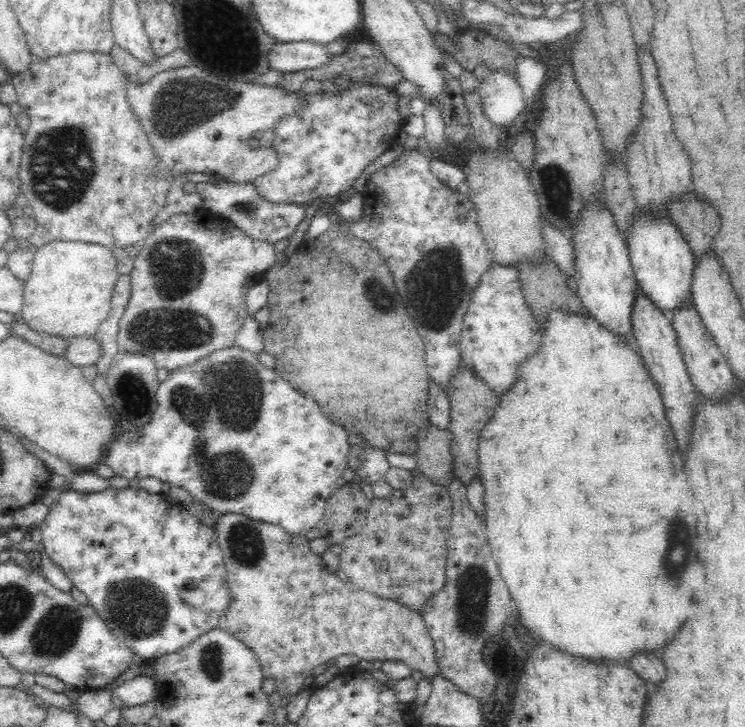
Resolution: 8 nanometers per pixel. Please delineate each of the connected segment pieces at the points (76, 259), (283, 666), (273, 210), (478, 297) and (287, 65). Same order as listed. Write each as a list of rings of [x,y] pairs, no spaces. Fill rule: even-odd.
[[[50,240],[35,250],[18,316],[30,329],[41,333],[69,339],[95,335],[110,312],[119,276],[113,250],[98,244]]]
[[[234,513],[220,514],[214,527],[223,552],[230,596],[218,628],[229,632],[256,653],[264,678],[274,678],[275,691],[282,698],[296,695],[311,680],[314,668],[342,654],[354,654],[365,661],[402,661],[426,678],[439,672],[433,640],[421,613],[396,600],[359,589],[350,581],[343,581],[337,574],[328,572],[322,565],[321,555],[310,549],[307,537],[293,535],[278,525]]]
[[[204,178],[196,183],[195,191],[201,196],[202,207],[210,210],[217,218],[226,220],[255,240],[275,245],[279,241],[288,243],[298,225],[304,220],[307,208],[300,204],[273,204],[260,196],[252,184],[232,184],[224,181],[216,185]]]
[[[492,262],[491,268],[481,277],[480,283],[474,288],[462,322],[460,332],[461,362],[473,367],[478,378],[481,378],[490,390],[498,397],[506,394],[518,378],[518,364],[540,349],[542,343],[541,325],[533,317],[519,282],[519,271],[516,266],[504,267],[504,264]]]
[[[310,41],[276,42],[270,50],[270,68],[280,72],[300,72],[308,68],[318,68],[330,62],[328,47]]]

